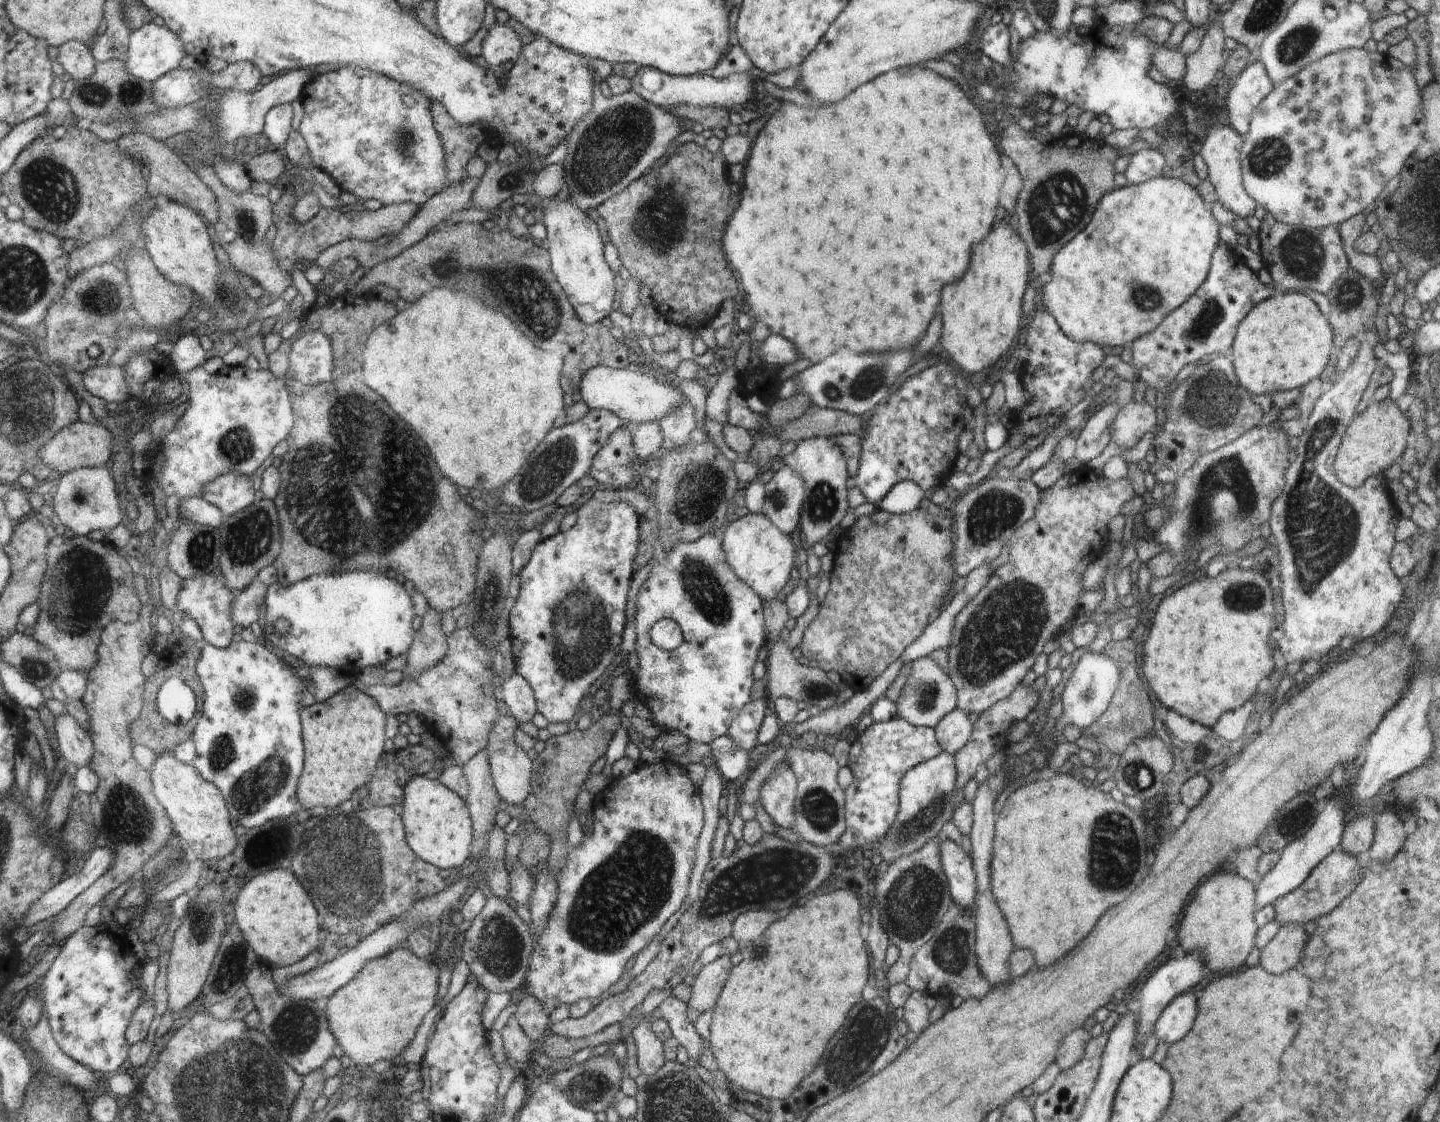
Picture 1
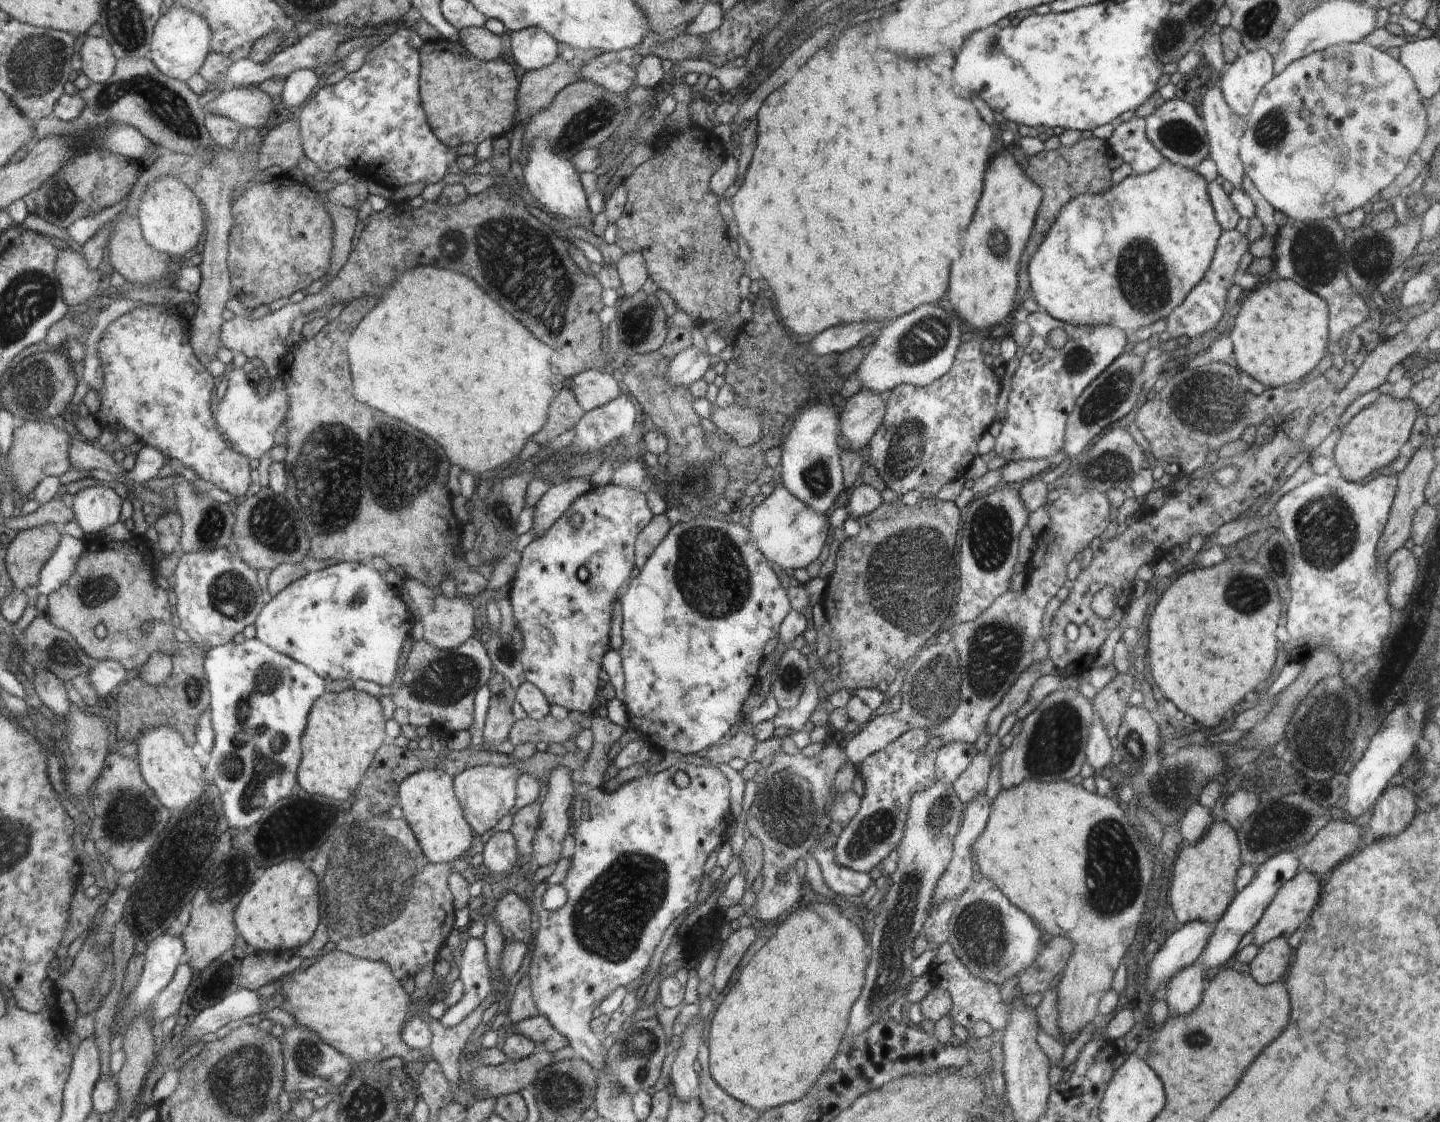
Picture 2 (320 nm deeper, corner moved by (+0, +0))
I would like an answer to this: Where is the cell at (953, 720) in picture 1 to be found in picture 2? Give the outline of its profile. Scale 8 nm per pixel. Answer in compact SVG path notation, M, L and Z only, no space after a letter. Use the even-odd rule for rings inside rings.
M960 741L942 746L936 761L937 781L952 786L977 756L977 752L974 745Z

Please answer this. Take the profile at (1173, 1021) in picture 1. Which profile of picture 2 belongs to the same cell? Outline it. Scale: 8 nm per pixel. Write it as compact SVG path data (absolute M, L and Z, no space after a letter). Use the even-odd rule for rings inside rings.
M1199 962L1186 966L1166 985L1165 1002L1171 1011L1171 1018L1184 1016L1200 1004L1204 989L1204 968Z

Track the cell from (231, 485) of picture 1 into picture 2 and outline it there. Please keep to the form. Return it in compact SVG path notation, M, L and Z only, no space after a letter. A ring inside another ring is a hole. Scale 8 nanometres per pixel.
M141 307L134 308L128 313L116 318L111 323L109 323L101 334L101 339L98 343L98 358L100 358L101 366L104 370L104 378L102 388L97 391L100 397L100 410L95 412L93 415L96 420L100 422L101 428L107 428L112 432L118 432L120 430L132 430L136 434L137 438L144 444L144 446L153 446L158 448L162 454L164 454L166 459L180 460L184 466L193 468L200 474L200 478L208 482L212 482L216 488L228 492L230 496L234 498L236 502L244 499L248 495L248 488L252 482L253 470L250 467L251 460L246 458L246 456L240 456L238 452L234 452L233 448L228 444L225 437L221 435L219 431L215 416L212 416L210 412L210 402L212 402L212 390L214 390L214 378L212 374L206 372L206 368L201 363L197 357L196 350L193 348L191 337L191 321L188 317L180 311L180 308L175 307L177 311L162 311L156 309L155 307Z

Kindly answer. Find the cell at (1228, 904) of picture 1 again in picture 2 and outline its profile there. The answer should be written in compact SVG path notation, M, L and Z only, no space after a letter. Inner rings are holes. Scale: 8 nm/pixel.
M1213 821L1209 831L1194 844L1184 844L1175 858L1170 902L1180 925L1195 920L1215 924L1222 918L1237 893L1235 880L1241 867L1241 850L1237 832L1228 821Z

